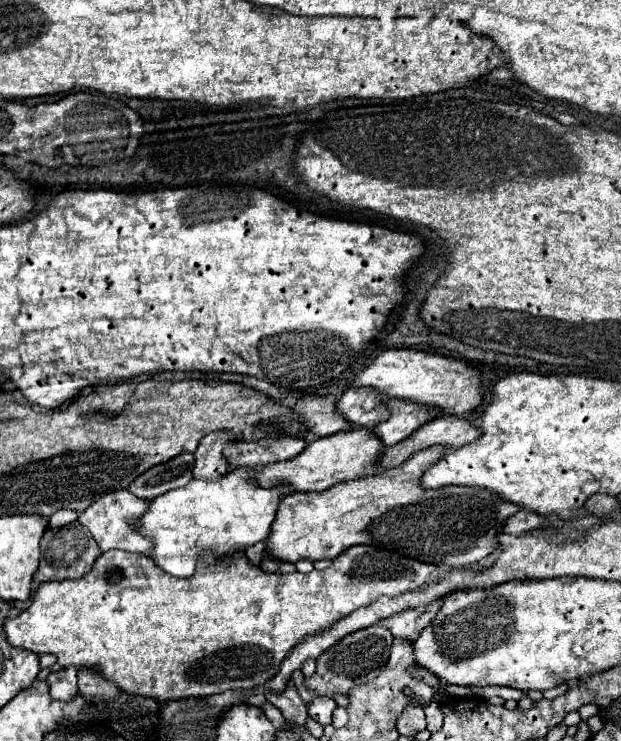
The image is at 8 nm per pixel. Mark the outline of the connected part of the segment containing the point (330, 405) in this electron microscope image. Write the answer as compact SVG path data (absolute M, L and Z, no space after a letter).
M306 395L297 401L295 411L307 421L311 433L323 437L351 429L351 425L347 425L347 421L343 421L343 417L335 413L335 405L337 405L335 395Z

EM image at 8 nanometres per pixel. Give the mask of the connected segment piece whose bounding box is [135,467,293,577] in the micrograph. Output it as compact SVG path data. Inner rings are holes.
M237 467L229 471L221 481L191 481L187 487L179 487L167 491L151 501L149 511L135 523L137 529L155 541L151 551L151 559L173 577L193 577L199 559L203 559L209 567L221 563L225 557L233 557L239 551L255 545L257 541L265 541L271 531L271 523L275 521L279 501L283 495L293 493L291 487L283 485L281 489L263 489L253 477L249 467Z

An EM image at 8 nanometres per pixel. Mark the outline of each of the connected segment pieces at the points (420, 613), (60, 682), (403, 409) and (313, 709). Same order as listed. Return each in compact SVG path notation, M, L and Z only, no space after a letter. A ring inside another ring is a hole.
M435 601L435 605L423 609L407 609L403 613L397 613L395 617L387 617L381 621L381 625L385 625L393 633L393 637L401 637L413 643L417 641L419 633L433 621L439 609L441 609L441 601Z
M61 669L53 671L49 677L49 687L51 687L51 697L53 699L63 699L69 701L77 693L77 669Z
M387 401L391 417L379 425L375 425L375 435L387 445L397 445L421 425L439 417L439 409L431 409L431 405L407 405L407 401Z
M315 697L309 703L309 717L319 721L321 725L329 725L335 709L337 709L337 703L333 697Z

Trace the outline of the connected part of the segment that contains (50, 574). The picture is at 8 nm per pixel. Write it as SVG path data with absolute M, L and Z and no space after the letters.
M71 523L59 529L51 527L45 531L45 537L41 541L41 565L39 565L39 571L35 573L35 581L45 583L45 581L57 581L57 579L59 581L79 579L91 571L91 565L99 555L101 555L99 545L81 523Z

